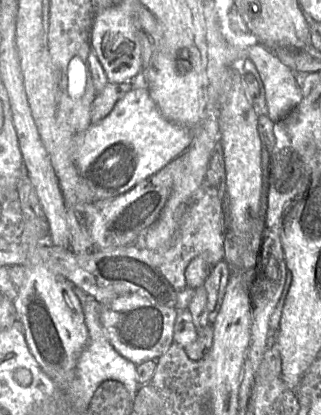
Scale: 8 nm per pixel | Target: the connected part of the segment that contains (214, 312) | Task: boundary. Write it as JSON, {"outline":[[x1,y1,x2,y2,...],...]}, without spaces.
{"outline":[[222,259,212,267,204,283,207,292,208,320,211,326,220,311,231,273,229,264]]}

